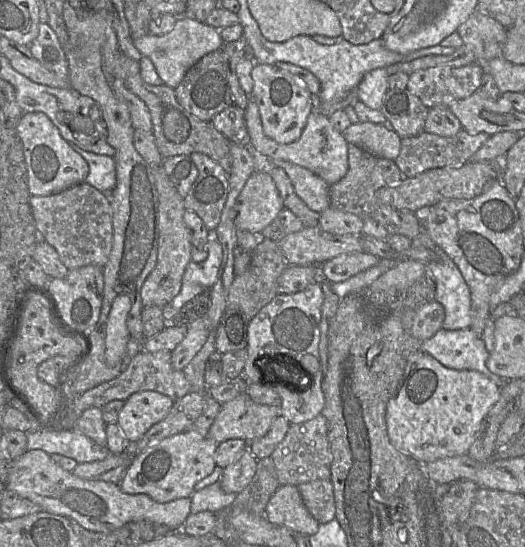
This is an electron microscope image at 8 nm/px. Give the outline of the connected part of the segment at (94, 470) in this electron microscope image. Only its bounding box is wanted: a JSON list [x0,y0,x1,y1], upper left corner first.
[71,453,134,485]

